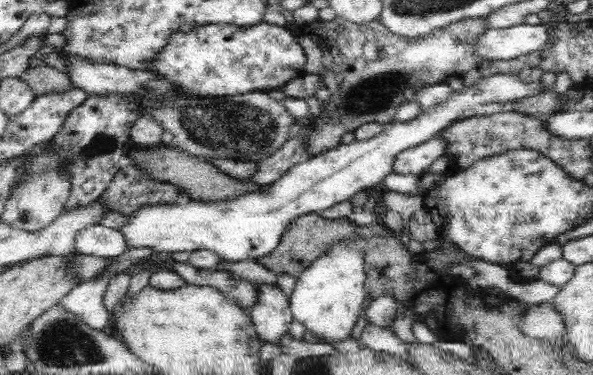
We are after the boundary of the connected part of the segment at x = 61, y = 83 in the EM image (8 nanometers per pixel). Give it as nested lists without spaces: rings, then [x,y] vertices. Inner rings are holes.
[[[45,63],[37,68],[24,70],[18,78],[28,84],[35,97],[46,93],[66,93],[75,87],[69,75]]]

